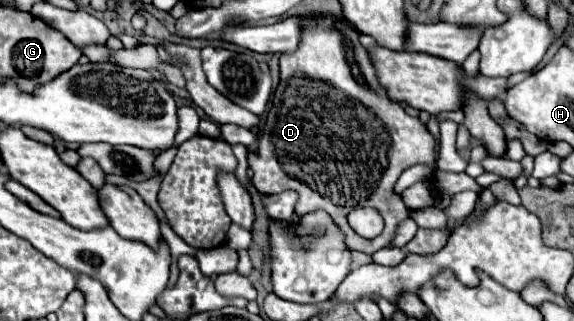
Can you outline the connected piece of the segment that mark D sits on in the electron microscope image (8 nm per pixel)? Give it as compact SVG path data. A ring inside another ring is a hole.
M317 17L321 21L319 27L307 27L299 49L295 53L283 53L279 59L279 85L273 93L271 107L265 113L263 127L259 125L255 127L255 131L251 131L257 137L257 149L247 153L249 167L253 169L251 181L257 191L269 195L295 189L299 193L299 201L295 205L297 215L325 209L343 229L349 249L373 255L375 251L391 243L399 223L409 217L411 209L405 205L403 195L397 195L393 191L401 171L417 163L433 165L437 139L431 135L427 125L421 123L419 117L407 115L403 107L395 103L387 95L387 91L383 91L383 87L379 87L379 79L375 79L375 67L371 67L371 57L367 49L359 43L359 35L349 27L333 31L327 17ZM353 207L379 209L385 221L383 233L375 239L365 239L357 235L347 223L347 215Z

